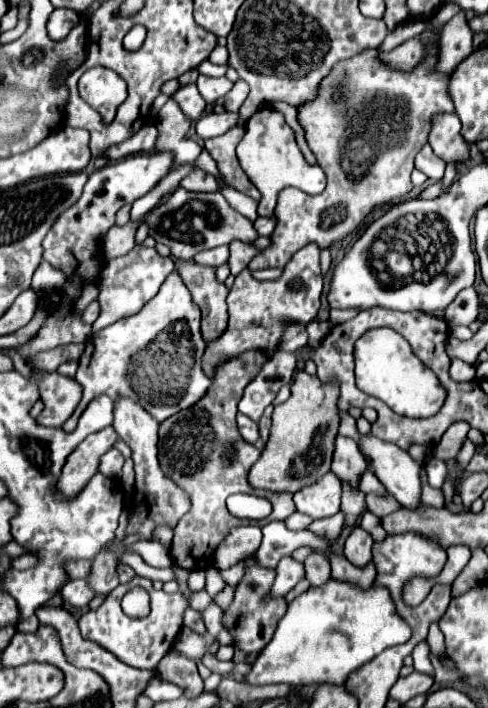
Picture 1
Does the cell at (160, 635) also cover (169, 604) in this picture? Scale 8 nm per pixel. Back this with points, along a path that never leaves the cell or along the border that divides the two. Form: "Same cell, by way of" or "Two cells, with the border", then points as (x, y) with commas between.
Same cell, by way of (159, 620)

